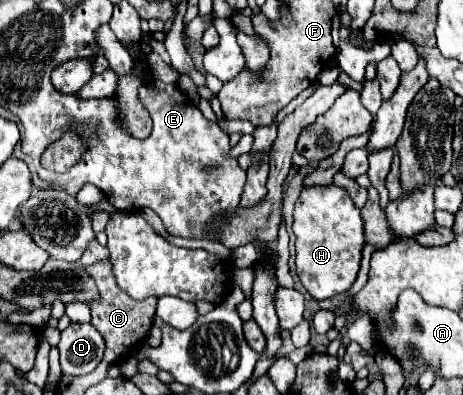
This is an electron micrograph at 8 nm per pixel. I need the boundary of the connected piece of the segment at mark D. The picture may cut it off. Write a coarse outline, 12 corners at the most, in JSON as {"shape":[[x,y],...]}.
{"shape":[[71,323],[59,341],[63,375],[91,373],[105,341],[91,323]]}

